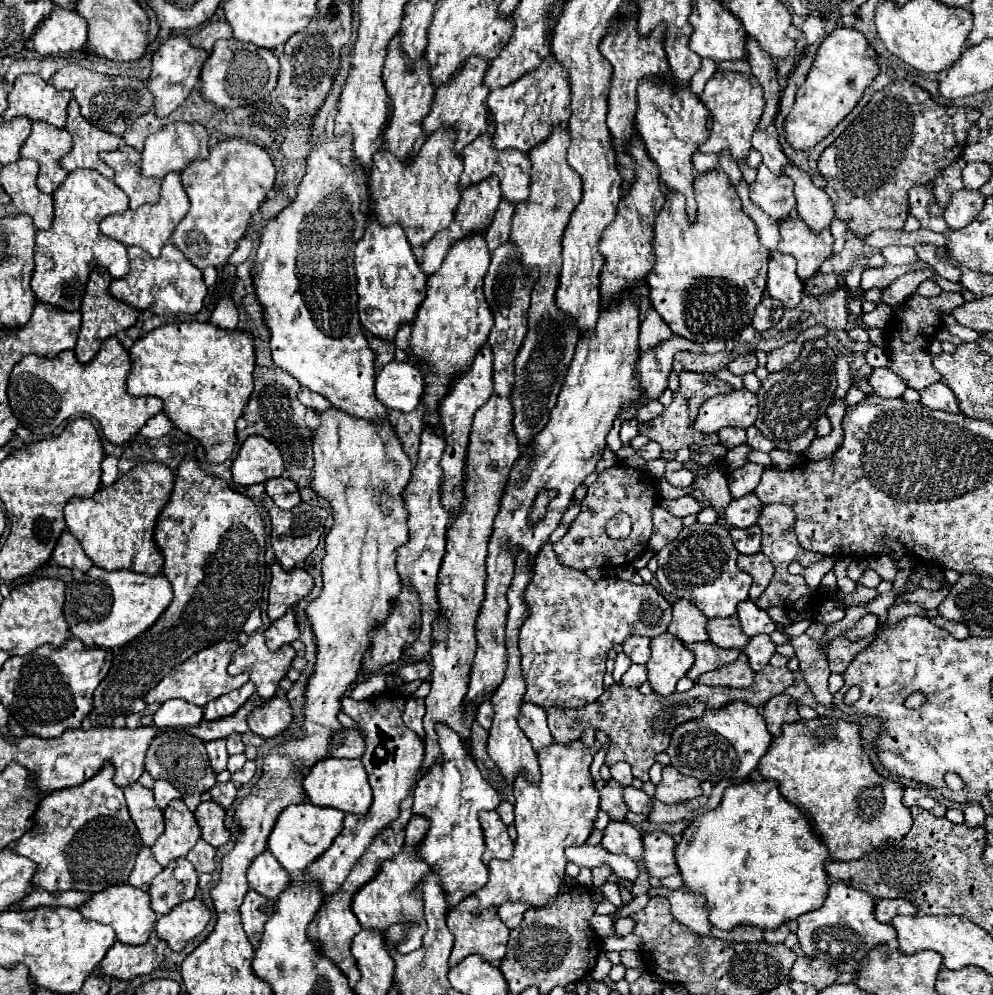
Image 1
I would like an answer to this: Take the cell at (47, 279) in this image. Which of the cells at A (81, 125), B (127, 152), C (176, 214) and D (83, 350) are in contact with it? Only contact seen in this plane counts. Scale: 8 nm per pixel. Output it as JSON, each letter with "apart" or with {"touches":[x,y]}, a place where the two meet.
{"A":{"touches":[92,169]},"B":{"touches":[123,191]},"C":{"touches":[108,235]},"D":{"touches":[88,279]}}

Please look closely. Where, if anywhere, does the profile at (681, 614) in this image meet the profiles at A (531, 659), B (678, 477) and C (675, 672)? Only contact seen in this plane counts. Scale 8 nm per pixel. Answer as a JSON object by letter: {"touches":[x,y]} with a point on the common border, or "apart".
{"A":{"touches":[671,617]},"B":"apart","C":{"touches":[676,637]}}

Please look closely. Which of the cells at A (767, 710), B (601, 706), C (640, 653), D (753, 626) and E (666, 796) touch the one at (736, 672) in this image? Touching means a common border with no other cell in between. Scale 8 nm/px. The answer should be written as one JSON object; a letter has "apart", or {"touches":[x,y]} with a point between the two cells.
{"A":"apart","B":{"touches":[728,686]},"C":"apart","D":"apart","E":"apart"}

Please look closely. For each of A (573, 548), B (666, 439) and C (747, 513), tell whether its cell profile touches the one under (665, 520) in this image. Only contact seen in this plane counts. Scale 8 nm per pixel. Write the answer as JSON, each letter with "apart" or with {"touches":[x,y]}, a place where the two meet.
{"A":{"touches":[652,522]},"B":"apart","C":"apart"}

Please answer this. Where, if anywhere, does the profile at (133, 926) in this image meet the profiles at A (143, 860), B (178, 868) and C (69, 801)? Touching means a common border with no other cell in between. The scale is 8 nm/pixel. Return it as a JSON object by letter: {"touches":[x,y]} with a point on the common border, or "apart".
{"A":{"touches":[137,887]},"B":{"touches":[150,905]},"C":{"touches":[108,887]}}

